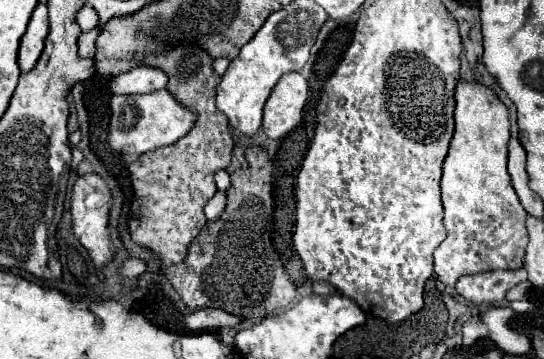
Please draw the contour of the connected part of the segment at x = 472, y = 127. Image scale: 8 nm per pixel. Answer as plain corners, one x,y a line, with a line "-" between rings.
460,78
454,120
456,134
442,166
442,204
448,236
434,252
436,280
444,286
456,286
460,276
504,268
518,270
524,266
524,248
528,246
528,214
512,188
506,168
510,142
508,108
490,88

